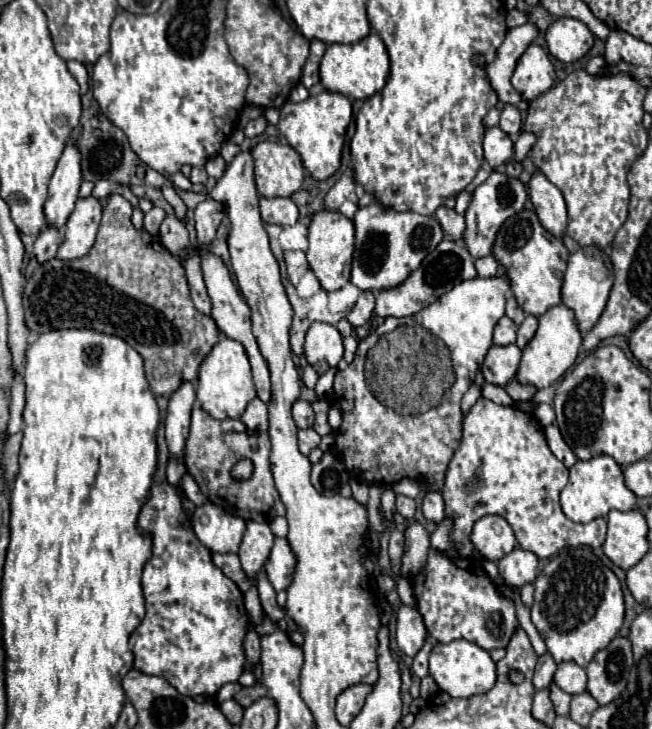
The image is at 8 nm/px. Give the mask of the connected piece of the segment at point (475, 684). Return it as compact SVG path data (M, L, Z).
M454 640L450 644L436 644L430 654L430 674L436 680L438 688L448 692L452 698L468 698L474 694L486 694L496 684L496 662L486 650L468 642Z

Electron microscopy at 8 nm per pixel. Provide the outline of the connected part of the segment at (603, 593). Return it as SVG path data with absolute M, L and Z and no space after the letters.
M564 548L546 564L546 568L536 578L534 604L530 612L532 622L544 638L554 662L576 662L584 668L596 652L610 644L610 640L618 634L624 622L624 596L620 580L608 566L604 566L604 562L590 548Z

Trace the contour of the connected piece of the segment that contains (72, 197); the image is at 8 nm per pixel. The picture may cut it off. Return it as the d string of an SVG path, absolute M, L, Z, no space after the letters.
M68 140L66 148L58 160L54 176L48 188L48 200L44 204L46 220L54 226L64 226L78 200L78 190L82 184L82 154L78 146Z

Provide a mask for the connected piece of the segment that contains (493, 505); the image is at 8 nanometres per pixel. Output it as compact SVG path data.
M478 398L478 402L464 418L462 442L450 460L446 480L442 486L446 518L452 520L450 540L456 544L458 554L462 558L476 558L476 548L470 540L470 528L474 526L476 520L488 514L498 514L506 518L516 534L518 546L526 548L528 552L534 552L538 558L550 558L564 546L592 546L592 548L602 546L606 538L604 518L596 518L588 524L576 524L564 516L558 502L558 494L566 486L566 476L568 468L550 452L544 438L544 430L538 424L538 420L534 420L532 414L520 410L518 406L500 406L494 404L492 400Z

